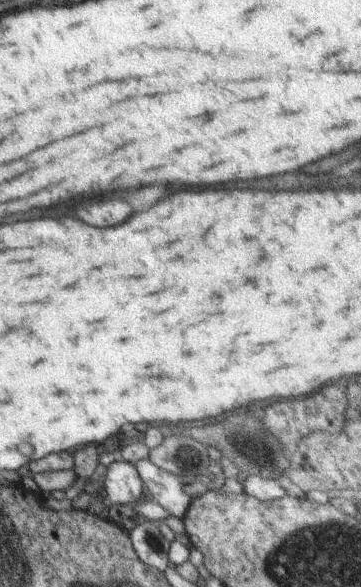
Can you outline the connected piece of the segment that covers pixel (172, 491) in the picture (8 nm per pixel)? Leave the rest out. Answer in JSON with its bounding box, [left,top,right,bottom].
[134,459,192,519]

